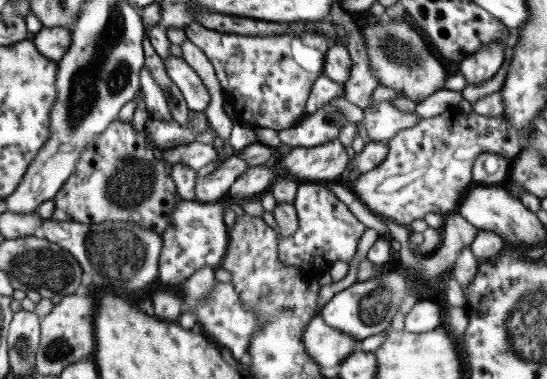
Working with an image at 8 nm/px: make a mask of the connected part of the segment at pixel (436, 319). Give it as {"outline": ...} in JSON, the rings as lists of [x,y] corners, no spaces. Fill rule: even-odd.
{"outline":[[[417,300],[403,317],[403,331],[420,333],[441,326],[443,308],[444,305],[434,300]]]}

